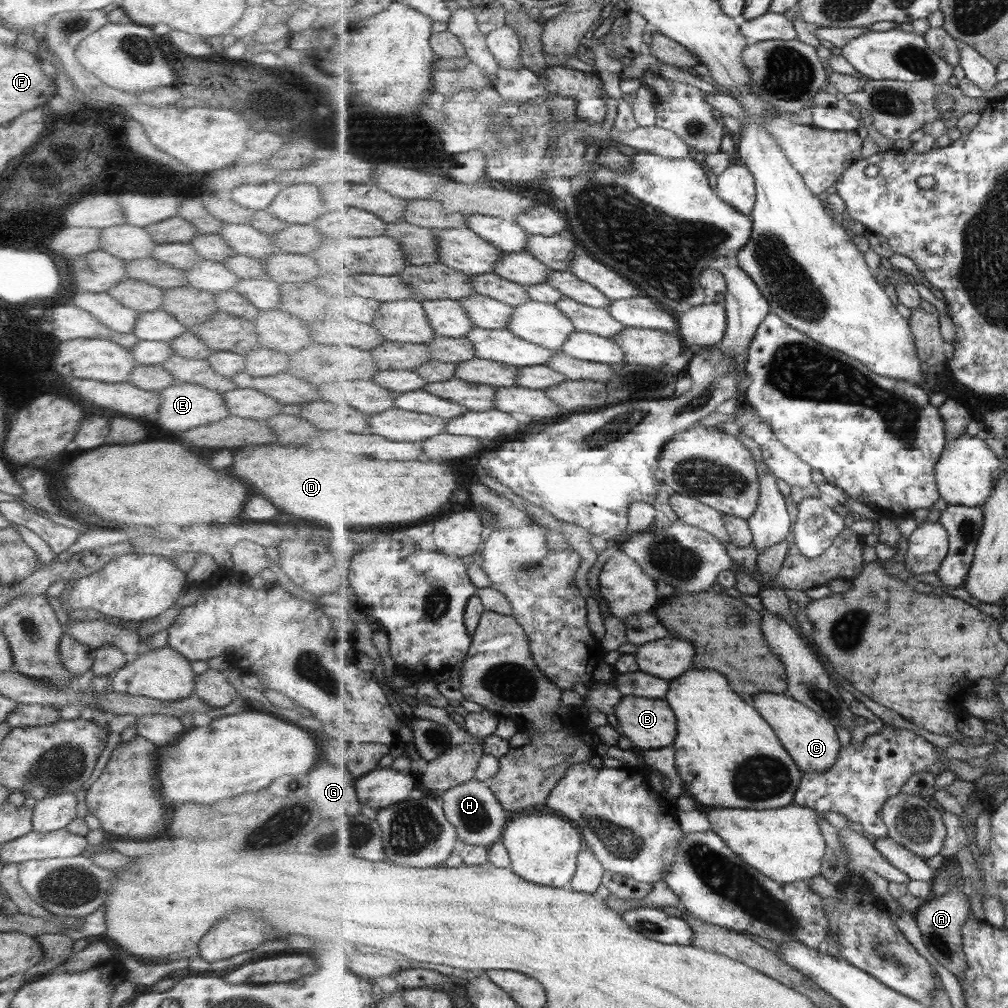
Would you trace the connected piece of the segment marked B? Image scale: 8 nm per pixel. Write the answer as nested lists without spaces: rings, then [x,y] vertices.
[[[625,695],[615,708],[614,715],[618,719],[623,735],[644,751],[674,746],[679,736],[677,717],[665,699]]]

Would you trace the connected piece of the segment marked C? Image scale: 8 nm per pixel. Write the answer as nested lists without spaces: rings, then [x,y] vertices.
[[[763,692],[763,694],[757,694],[753,698],[748,697],[748,700],[755,709],[759,710],[759,714],[763,715],[763,718],[769,722],[783,747],[791,753],[798,767],[804,773],[825,772],[837,762],[843,744],[839,742],[835,726],[831,724],[832,720],[786,694]]]

